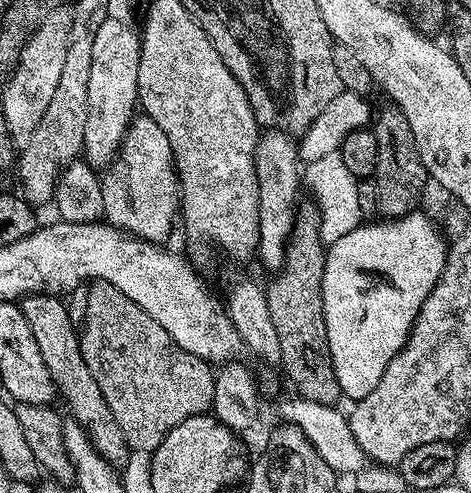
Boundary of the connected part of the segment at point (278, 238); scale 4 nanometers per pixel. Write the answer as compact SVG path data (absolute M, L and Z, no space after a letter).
M267 129L259 136L255 150L255 168L259 182L259 250L257 260L270 273L283 268L287 243L295 224L297 202L301 191L301 160L296 140L286 130Z

